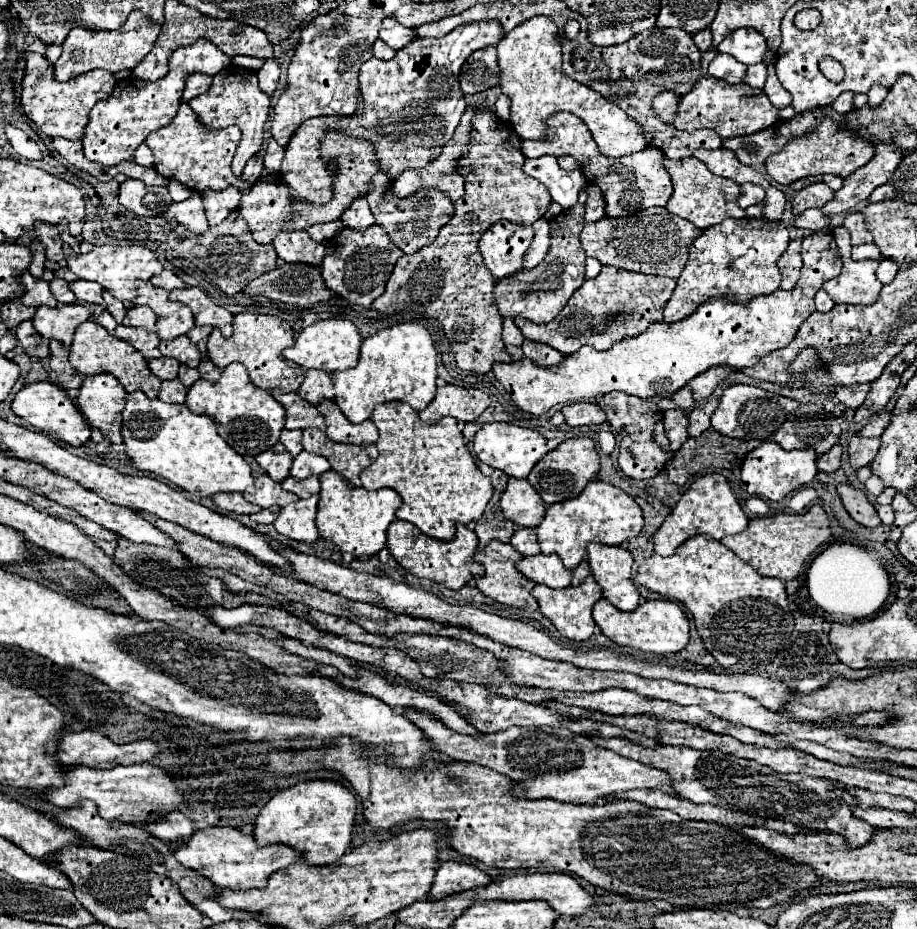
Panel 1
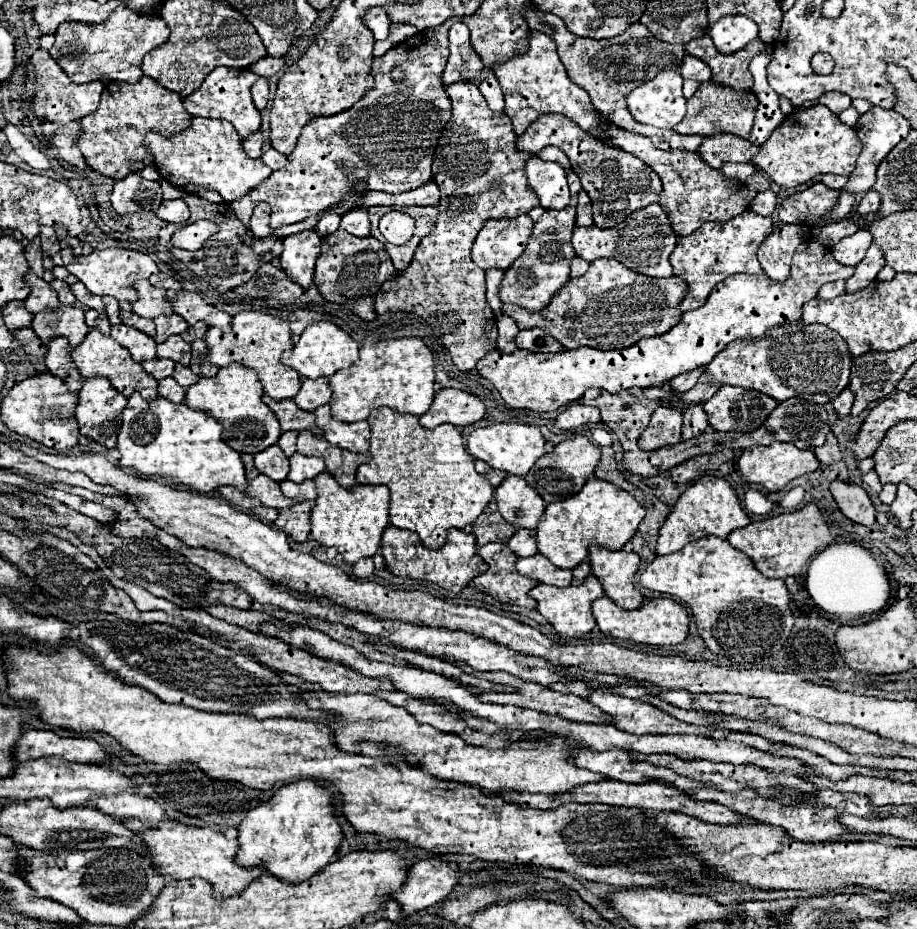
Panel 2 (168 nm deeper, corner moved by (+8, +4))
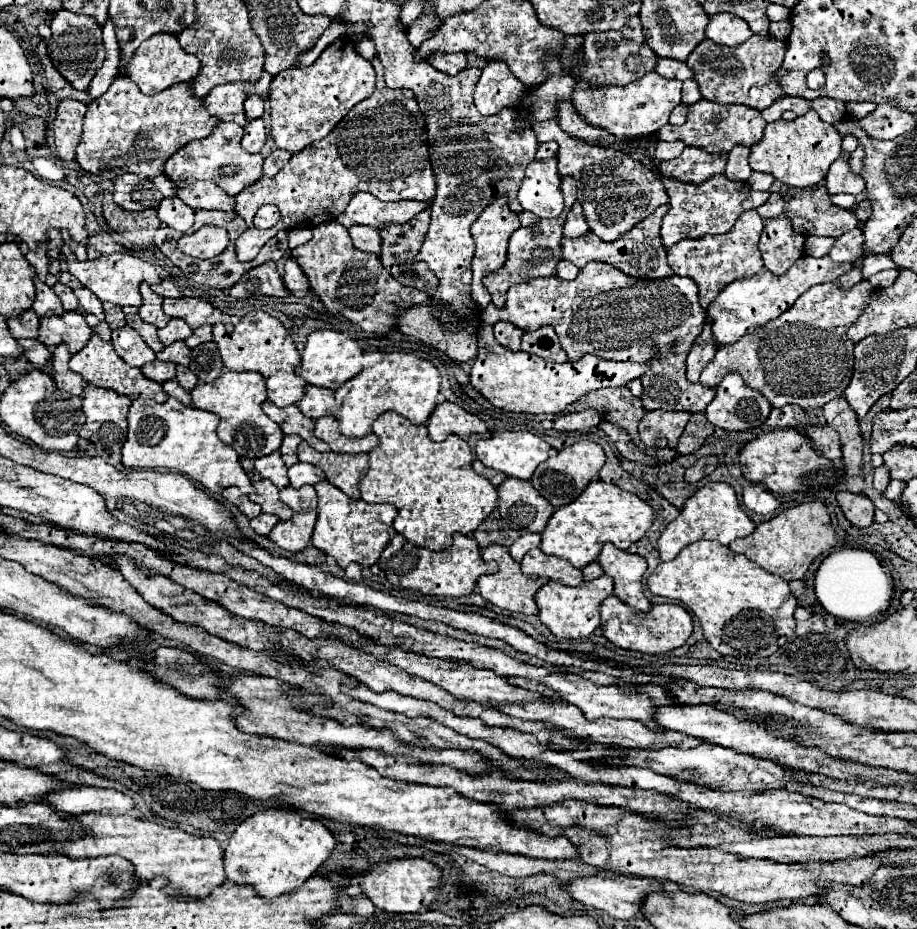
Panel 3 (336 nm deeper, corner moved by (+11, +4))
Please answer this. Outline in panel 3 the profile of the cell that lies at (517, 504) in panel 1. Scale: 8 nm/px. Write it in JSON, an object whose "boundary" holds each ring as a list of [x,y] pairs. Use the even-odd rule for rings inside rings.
{"boundary":[[[507,478],[499,488],[497,508],[501,518],[521,532],[543,532],[555,508],[527,480]]]}

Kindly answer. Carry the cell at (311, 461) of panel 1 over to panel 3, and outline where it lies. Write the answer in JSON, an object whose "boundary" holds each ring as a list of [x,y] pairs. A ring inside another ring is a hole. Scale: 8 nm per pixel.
{"boundary":[[[297,462],[289,468],[289,480],[291,480],[293,488],[301,488],[305,484],[317,484],[317,482],[325,480],[325,472],[315,464]]]}

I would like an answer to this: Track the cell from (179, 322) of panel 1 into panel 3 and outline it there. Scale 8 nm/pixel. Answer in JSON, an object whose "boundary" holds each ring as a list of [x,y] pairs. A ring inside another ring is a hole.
{"boundary":[[[171,318],[169,324],[167,324],[165,328],[161,328],[157,334],[159,334],[159,340],[161,340],[165,346],[169,346],[169,344],[173,344],[173,342],[177,342],[177,340],[185,340],[187,336],[193,334],[193,330],[187,326],[185,320]]]}

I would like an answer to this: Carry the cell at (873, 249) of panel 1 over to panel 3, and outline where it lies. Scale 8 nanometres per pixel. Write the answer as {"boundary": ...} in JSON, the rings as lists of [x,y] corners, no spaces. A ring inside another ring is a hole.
{"boundary":[[[853,228],[851,232],[837,238],[829,258],[835,262],[855,262],[863,254],[863,230]]]}

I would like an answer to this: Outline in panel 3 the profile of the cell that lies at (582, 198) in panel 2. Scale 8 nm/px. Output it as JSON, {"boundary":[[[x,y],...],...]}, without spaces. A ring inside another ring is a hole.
{"boundary":[[[575,202],[573,208],[569,210],[567,222],[563,226],[563,236],[577,238],[577,236],[583,236],[585,232],[589,232],[589,228],[587,228],[587,220],[583,220],[583,208],[581,208],[581,204]]]}

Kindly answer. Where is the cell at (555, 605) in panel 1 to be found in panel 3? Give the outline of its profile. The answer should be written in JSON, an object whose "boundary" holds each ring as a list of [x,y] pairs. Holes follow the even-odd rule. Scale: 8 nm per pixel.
{"boundary":[[[599,576],[591,582],[579,586],[563,586],[559,582],[547,582],[535,594],[541,622],[557,638],[585,638],[599,626],[599,604],[613,594],[613,580],[609,576]]]}

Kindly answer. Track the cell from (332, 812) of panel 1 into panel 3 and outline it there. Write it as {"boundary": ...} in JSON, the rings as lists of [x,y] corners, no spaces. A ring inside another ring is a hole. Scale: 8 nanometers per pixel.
{"boundary":[[[267,808],[245,818],[225,848],[225,874],[235,884],[251,884],[257,894],[277,898],[297,890],[329,858],[335,838],[317,818],[301,818],[291,808]]]}

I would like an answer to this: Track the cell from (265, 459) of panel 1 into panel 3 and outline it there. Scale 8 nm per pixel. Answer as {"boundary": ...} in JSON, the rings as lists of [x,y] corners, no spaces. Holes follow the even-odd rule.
{"boundary":[[[277,450],[275,454],[269,456],[261,456],[255,460],[255,470],[261,474],[261,478],[267,478],[271,482],[275,482],[279,488],[289,486],[289,478],[287,478],[287,466],[281,460],[281,452]]]}

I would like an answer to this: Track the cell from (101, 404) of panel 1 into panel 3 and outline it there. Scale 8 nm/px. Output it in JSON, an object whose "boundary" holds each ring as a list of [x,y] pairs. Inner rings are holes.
{"boundary":[[[89,384],[83,392],[83,414],[87,420],[81,438],[93,444],[103,444],[113,454],[119,454],[127,436],[129,404],[129,396]]]}

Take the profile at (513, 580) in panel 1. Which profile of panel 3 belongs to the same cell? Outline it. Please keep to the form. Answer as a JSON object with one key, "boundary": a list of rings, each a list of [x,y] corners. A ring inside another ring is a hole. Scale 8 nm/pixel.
{"boundary":[[[491,544],[487,546],[485,550],[481,550],[481,558],[485,562],[497,562],[499,564],[499,570],[495,574],[487,574],[487,576],[481,576],[477,580],[477,592],[491,604],[503,608],[503,610],[511,610],[511,612],[521,612],[521,614],[537,614],[537,604],[533,600],[535,592],[547,584],[545,578],[531,578],[531,576],[525,576],[519,568],[519,564],[509,556],[509,550],[505,546],[499,546],[499,544]]]}

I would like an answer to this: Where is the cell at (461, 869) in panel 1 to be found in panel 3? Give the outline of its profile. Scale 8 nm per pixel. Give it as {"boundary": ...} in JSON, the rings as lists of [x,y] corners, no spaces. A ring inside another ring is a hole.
{"boundary":[[[403,858],[381,864],[359,876],[359,886],[373,904],[385,912],[425,912],[441,890],[443,870],[425,858]]]}

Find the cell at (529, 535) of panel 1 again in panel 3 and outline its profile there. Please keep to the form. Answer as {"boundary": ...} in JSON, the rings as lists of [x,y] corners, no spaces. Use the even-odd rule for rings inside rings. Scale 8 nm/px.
{"boundary":[[[527,532],[527,534],[519,536],[519,538],[511,544],[509,552],[511,552],[513,560],[521,562],[521,558],[523,558],[531,548],[537,548],[539,544],[541,544],[541,534],[531,534],[531,532]]]}

